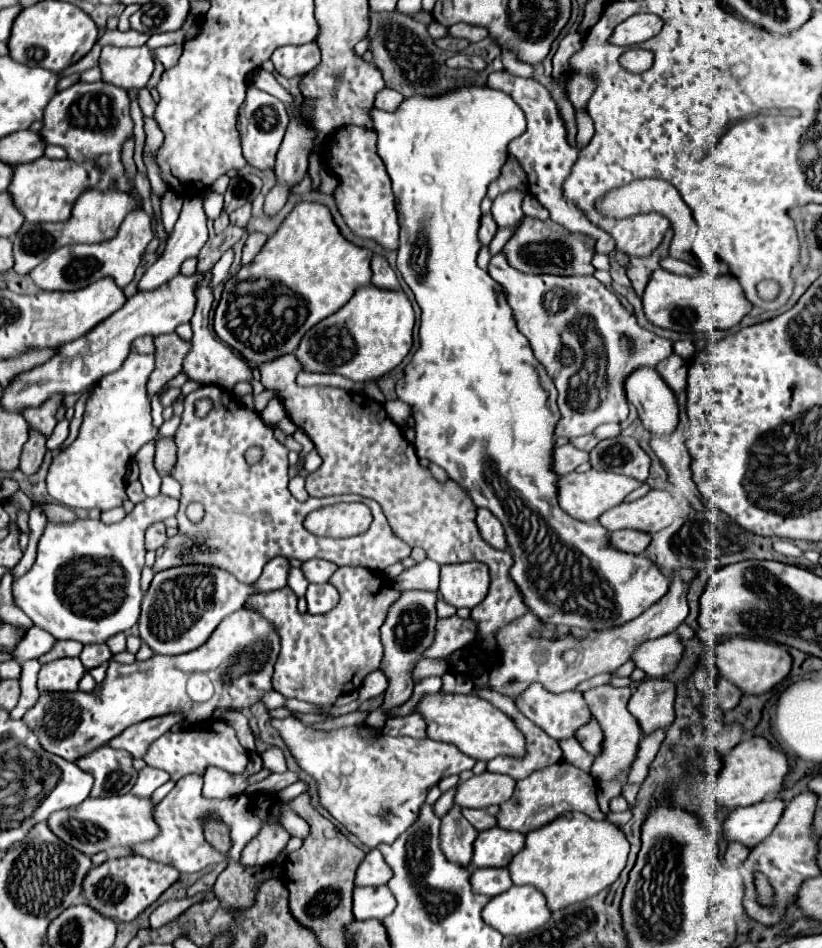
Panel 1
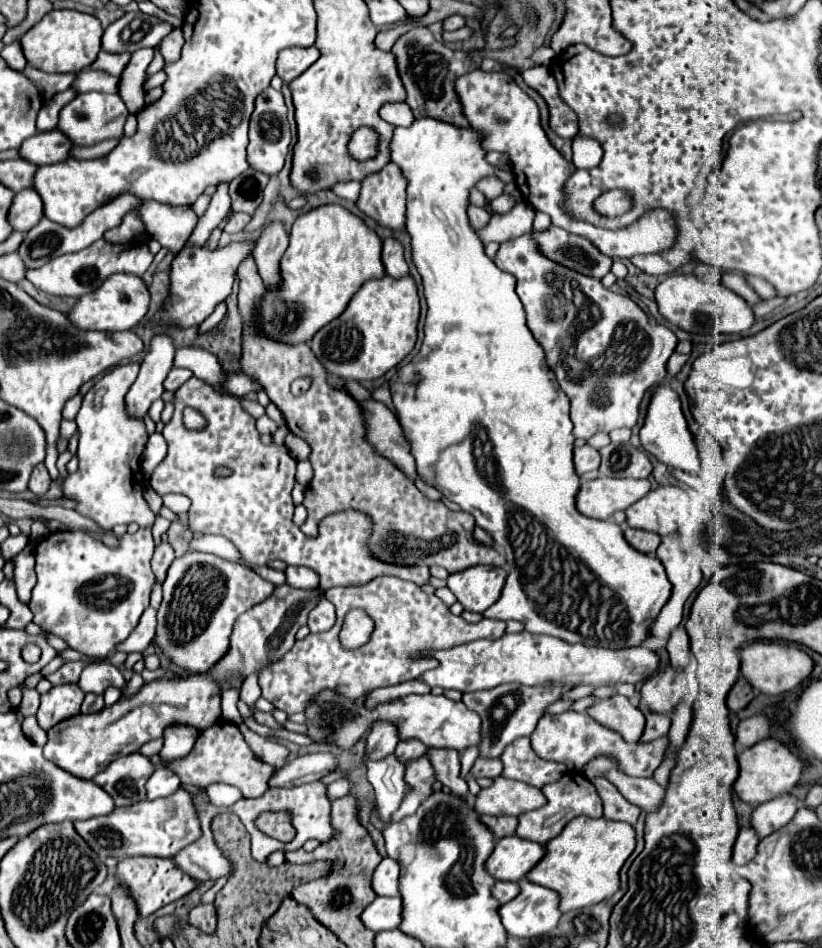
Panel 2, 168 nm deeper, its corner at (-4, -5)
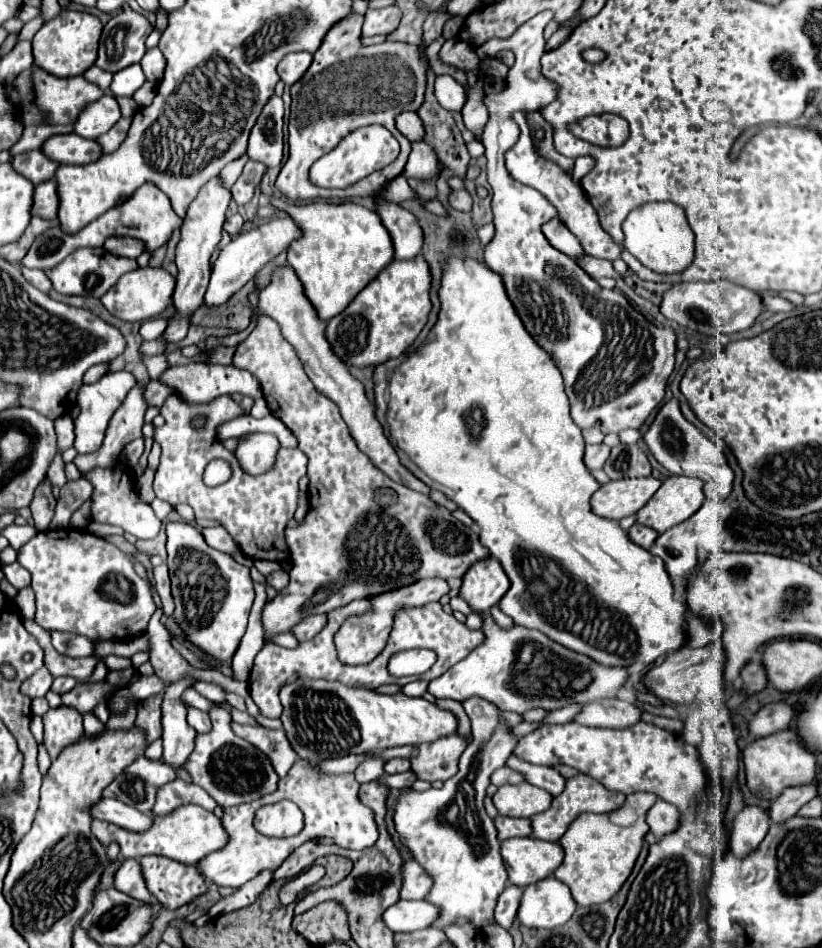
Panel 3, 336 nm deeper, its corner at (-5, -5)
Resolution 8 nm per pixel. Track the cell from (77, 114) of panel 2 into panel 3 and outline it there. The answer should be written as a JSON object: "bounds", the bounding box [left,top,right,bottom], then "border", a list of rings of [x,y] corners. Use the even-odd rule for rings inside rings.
{"bounds":[74,97,120,139],"border":[[[100,97],[98,101],[90,103],[84,113],[80,113],[78,121],[74,123],[74,131],[86,139],[98,139],[100,135],[108,133],[112,125],[120,119],[120,107],[114,97]]]}

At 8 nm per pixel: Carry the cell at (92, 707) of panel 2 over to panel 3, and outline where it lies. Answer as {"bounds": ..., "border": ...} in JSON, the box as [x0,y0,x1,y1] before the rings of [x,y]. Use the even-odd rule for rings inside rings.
{"bounds":[84,713,104,737],"border":[[[86,713],[86,717],[84,717],[84,735],[86,737],[98,737],[102,733],[104,733],[104,725],[92,713]]]}

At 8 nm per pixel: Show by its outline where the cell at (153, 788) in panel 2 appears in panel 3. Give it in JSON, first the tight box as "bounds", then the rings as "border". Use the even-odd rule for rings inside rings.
{"bounds":[154,779,216,815],"border":[[[176,779],[176,781],[160,787],[156,805],[154,805],[154,815],[168,815],[176,807],[182,807],[188,803],[200,805],[208,811],[216,809],[216,801],[204,789],[200,789],[198,785],[192,785],[192,783],[184,783],[182,779]]]}

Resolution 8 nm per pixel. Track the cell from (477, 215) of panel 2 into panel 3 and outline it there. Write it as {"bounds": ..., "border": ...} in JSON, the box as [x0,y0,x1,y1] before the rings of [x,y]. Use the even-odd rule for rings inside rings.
{"bounds":[448,189,472,211],"border":[[[460,189],[460,191],[452,191],[448,195],[448,203],[456,211],[468,211],[472,207],[472,197],[470,197],[470,193],[466,189]]]}

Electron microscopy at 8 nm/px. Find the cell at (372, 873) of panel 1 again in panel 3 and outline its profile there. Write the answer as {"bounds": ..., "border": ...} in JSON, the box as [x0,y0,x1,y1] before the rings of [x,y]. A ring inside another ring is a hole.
{"bounds":[400,861,432,899],"border":[[[406,861],[402,869],[404,885],[400,891],[402,899],[424,899],[428,895],[428,889],[432,889],[432,877],[424,873],[424,867],[418,865],[418,861]]]}

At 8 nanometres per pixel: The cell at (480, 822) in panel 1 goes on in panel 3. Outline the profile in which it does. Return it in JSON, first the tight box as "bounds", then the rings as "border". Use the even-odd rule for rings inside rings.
{"bounds":[494,815,532,841],"border":[[[498,815],[494,819],[494,825],[498,829],[500,841],[510,839],[510,837],[528,837],[532,835],[532,821],[530,819],[508,819]]]}

